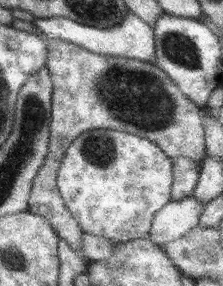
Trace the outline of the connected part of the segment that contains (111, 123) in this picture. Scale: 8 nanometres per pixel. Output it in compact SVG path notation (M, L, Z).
M54 39L47 46L46 67L49 70L53 95L51 100L51 121L49 151L45 163L39 168L38 175L32 181L31 195L27 211L32 214L43 216L48 224L60 239L64 239L76 251L76 254L88 266L93 261L90 260L81 249L81 238L84 234L78 221L68 210L62 195L57 187L58 169L61 160L65 155L69 144L83 132L94 129L108 129L140 136L155 142L170 158L177 156L187 156L192 160L202 162L206 156L205 151L205 130L202 122L202 108L192 102L179 88L172 82L172 79L155 64L150 64L141 60L134 60L130 57L99 55L90 52L76 44Z

